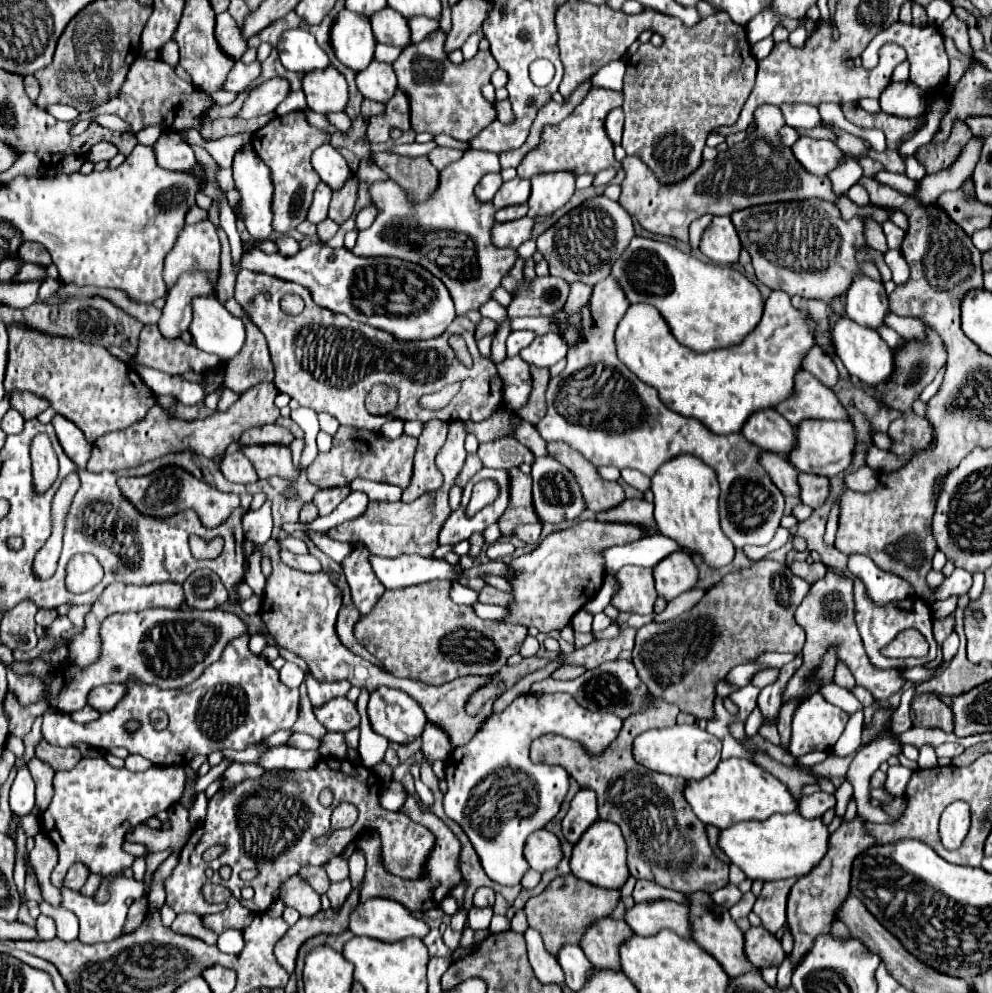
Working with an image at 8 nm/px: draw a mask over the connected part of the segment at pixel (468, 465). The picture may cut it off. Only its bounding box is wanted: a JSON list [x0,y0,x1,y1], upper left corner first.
[456,455,482,487]

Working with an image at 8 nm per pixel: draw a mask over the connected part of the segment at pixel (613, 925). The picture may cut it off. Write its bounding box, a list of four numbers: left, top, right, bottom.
[580,917,632,971]

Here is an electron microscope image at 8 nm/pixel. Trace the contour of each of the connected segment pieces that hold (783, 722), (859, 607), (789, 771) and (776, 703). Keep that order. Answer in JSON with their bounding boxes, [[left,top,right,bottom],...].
[[778,701,798,745],[854,581,936,669],[754,753,816,799],[758,659,802,721]]

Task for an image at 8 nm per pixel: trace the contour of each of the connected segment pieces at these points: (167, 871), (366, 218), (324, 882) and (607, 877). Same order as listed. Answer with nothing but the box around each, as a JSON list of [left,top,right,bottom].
[[148,853,178,909],[356,205,378,229],[298,867,330,893],[570,819,628,889]]

